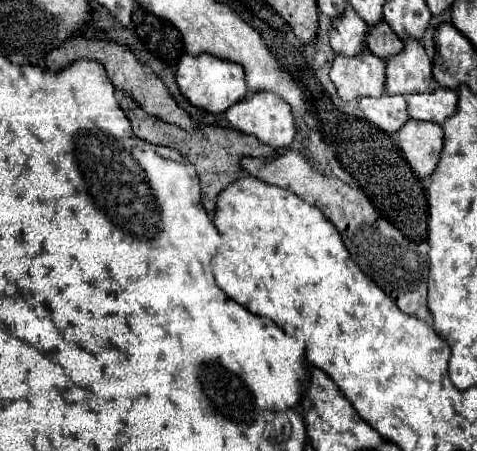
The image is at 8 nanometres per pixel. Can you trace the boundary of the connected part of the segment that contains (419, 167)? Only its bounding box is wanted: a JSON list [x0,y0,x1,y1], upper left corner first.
[399,121,443,177]

